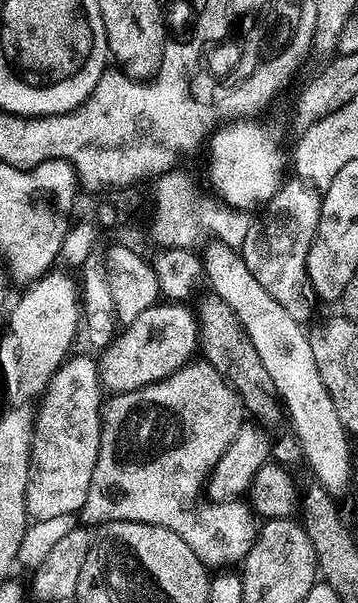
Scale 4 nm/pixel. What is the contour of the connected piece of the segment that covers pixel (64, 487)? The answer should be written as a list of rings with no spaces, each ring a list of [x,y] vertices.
[[[89,355],[70,356],[54,371],[53,377],[40,394],[41,406],[35,409],[35,424],[29,446],[29,477],[25,487],[25,512],[33,521],[52,519],[68,513],[79,514],[86,508],[89,484],[94,484],[95,463],[101,442],[101,406],[103,388],[98,362]]]

